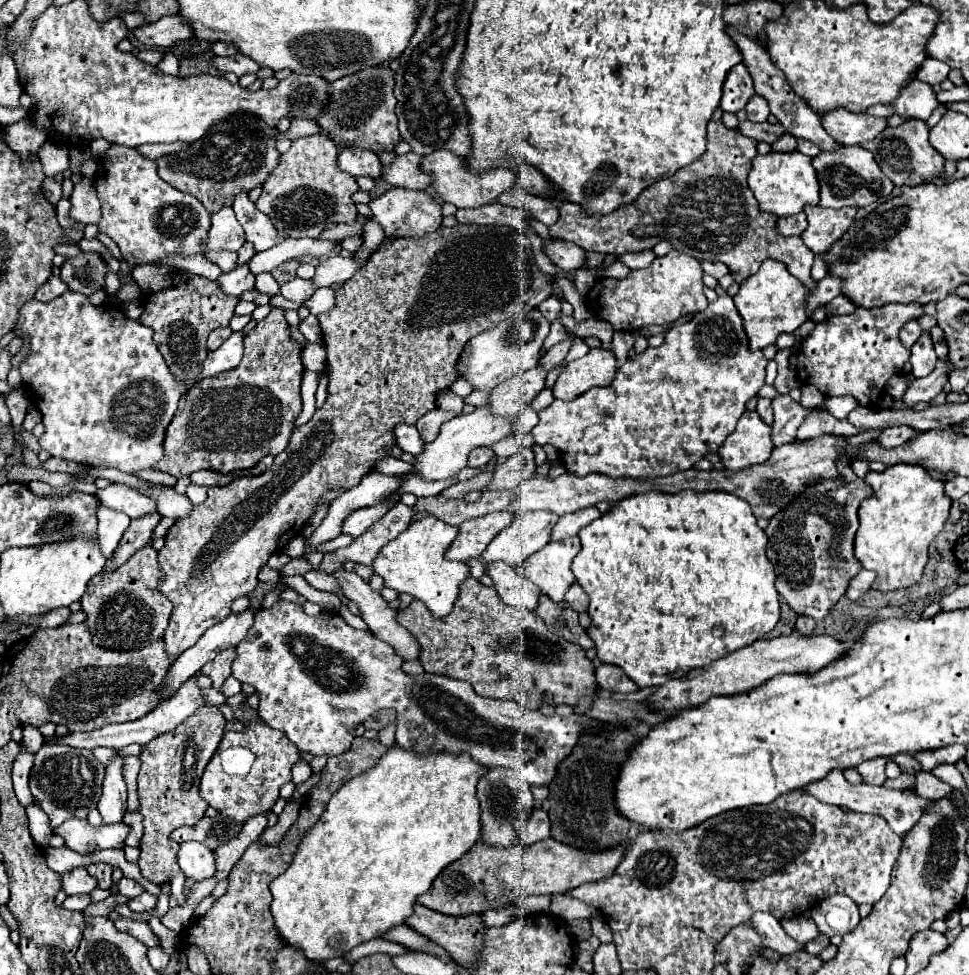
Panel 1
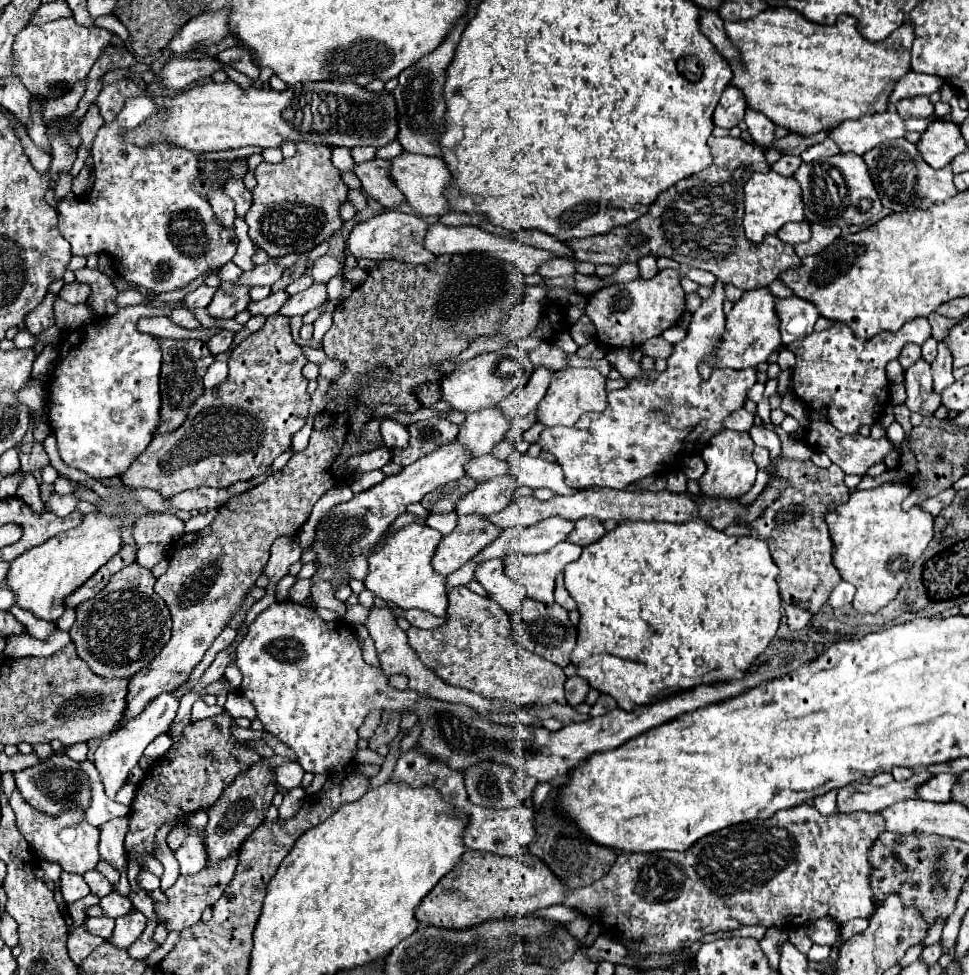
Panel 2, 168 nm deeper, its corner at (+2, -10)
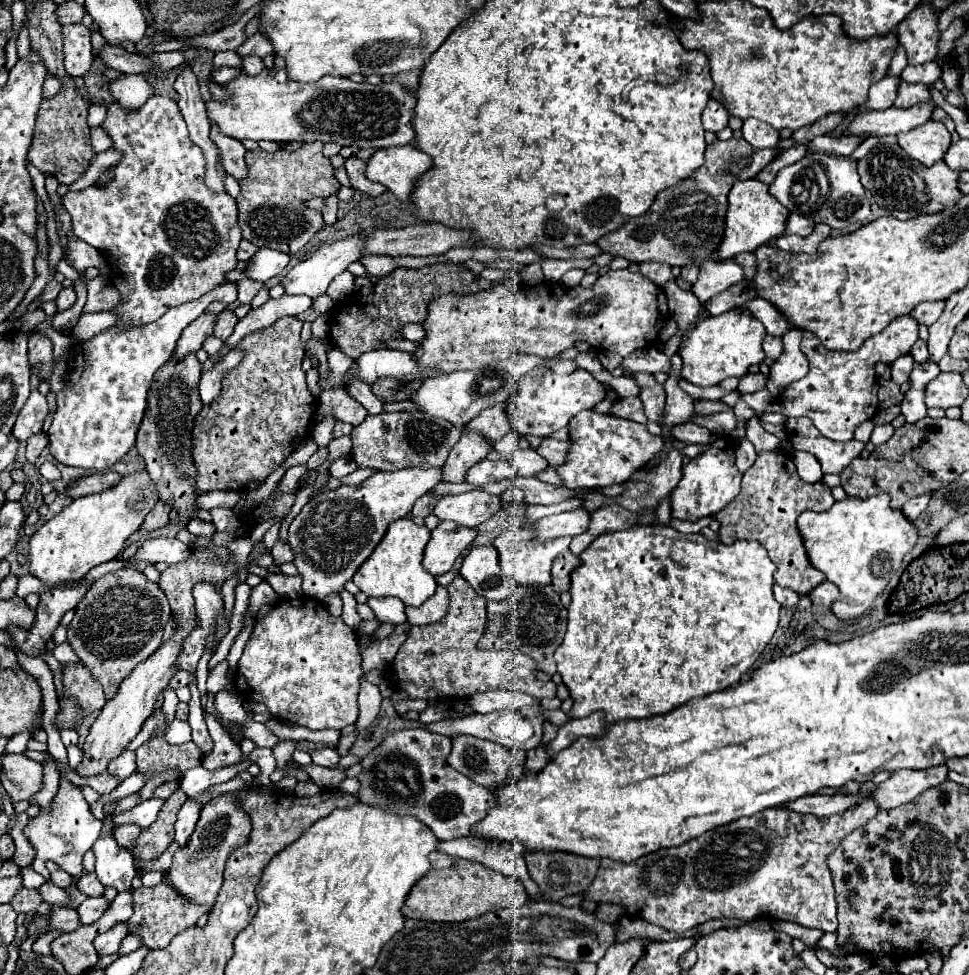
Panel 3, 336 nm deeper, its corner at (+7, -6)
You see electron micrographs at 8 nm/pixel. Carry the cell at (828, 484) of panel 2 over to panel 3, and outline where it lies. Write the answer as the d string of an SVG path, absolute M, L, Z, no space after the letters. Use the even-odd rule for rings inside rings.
M761 452L755 464L743 474L741 492L737 498L725 506L715 518L721 522L719 540L723 544L733 544L735 540L757 540L767 552L773 564L777 566L773 578L779 586L791 588L797 594L805 596L811 588L821 584L825 576L815 570L803 546L803 540L797 530L797 516L807 508L831 508L833 506L831 488L817 484L805 484L797 472L795 464L789 456L781 456L781 452Z

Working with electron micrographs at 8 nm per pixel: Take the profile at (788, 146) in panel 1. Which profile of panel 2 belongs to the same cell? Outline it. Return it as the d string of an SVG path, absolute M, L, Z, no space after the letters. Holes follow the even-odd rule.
M782 154L782 156L780 156L780 160L772 166L772 170L774 170L774 172L778 172L778 174L782 174L782 176L792 176L792 174L798 170L798 166L800 166L800 164L802 164L800 156Z

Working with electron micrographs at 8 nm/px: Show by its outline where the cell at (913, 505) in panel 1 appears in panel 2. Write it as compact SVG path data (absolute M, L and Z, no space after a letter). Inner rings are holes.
M888 482L872 490L854 490L846 504L842 504L840 508L836 508L826 516L830 536L836 546L834 566L840 570L842 580L856 586L856 596L852 606L862 614L874 614L898 596L910 568L922 556L922 552L926 550L926 546L934 536L934 516L930 516L928 512L922 512L920 506L914 506L908 512L902 510L902 500L910 496L910 492L912 492L912 486L908 482Z

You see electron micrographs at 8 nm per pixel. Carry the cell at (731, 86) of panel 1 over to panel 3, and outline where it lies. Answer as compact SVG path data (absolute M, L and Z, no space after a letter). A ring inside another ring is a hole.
M711 98L707 108L703 110L703 116L701 116L703 128L709 130L709 132L719 132L719 130L723 130L727 126L727 120L729 120L727 110L721 108L721 102Z

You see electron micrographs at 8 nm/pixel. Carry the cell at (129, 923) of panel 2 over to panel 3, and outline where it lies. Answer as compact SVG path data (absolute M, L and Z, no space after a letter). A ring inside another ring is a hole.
M115 924L111 930L103 932L101 936L97 936L95 940L95 950L99 956L107 956L107 954L115 954L121 946L121 940L127 936L127 928L125 924Z

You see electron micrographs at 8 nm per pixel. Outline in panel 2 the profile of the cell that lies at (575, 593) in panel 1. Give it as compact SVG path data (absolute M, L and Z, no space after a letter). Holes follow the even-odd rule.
M562 574L558 576L558 580L556 580L556 602L562 606L562 608L566 608L568 612L572 612L574 608L576 608L576 602L570 598L570 594L568 594L568 590L564 588L564 578L562 578Z

